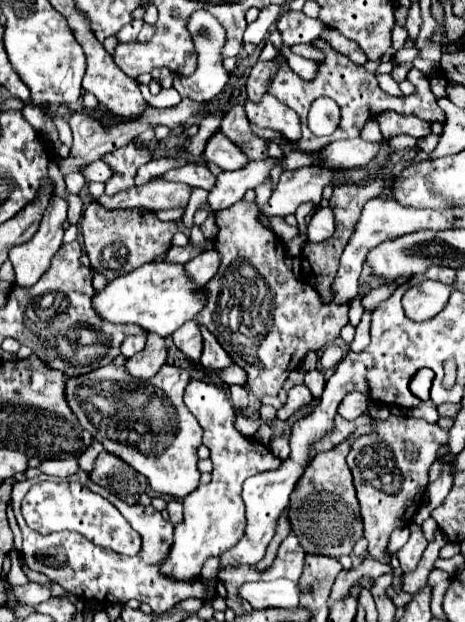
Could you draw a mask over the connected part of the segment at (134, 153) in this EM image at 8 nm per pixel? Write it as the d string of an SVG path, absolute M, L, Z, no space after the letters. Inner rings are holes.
M128 143L126 147L120 147L112 151L110 155L104 155L102 161L106 161L114 169L114 177L106 183L106 193L116 195L134 187L134 177L138 167L148 163L150 159L152 159L150 151L134 143Z

